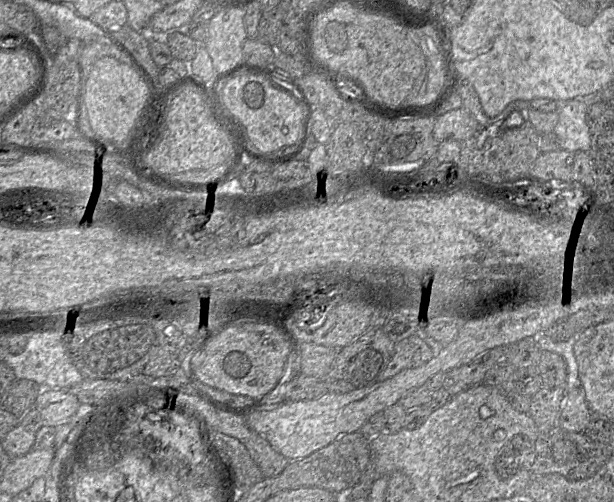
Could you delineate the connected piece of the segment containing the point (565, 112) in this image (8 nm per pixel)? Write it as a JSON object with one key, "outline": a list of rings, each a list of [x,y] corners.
{"outline":[[[577,98],[558,108],[558,123],[553,132],[558,138],[560,149],[573,153],[589,152],[591,147],[586,114],[590,102],[596,98]]]}

